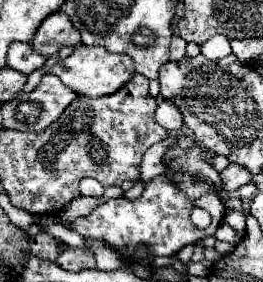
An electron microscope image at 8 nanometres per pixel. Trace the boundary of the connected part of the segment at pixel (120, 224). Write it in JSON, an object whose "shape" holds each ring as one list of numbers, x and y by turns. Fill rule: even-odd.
{"shape":[[158,175,156,179,146,183,146,189,138,199,118,197,118,199,104,201,90,215,78,217,76,221,72,221,70,229,80,233,86,239,100,239,106,245,110,245,116,253,120,253,120,257,124,261,134,261,140,245,146,245,152,255,172,257,182,247,192,245,198,239,212,237,216,233,218,225,222,223,224,215,226,215,226,207,220,201,218,193,206,193,198,201,190,201,188,197,184,197,182,191,176,189,176,185,172,181,166,179,166,175],[194,205,206,209,212,217,210,227,204,231,194,227,194,223,190,221,190,211,194,209]]}

